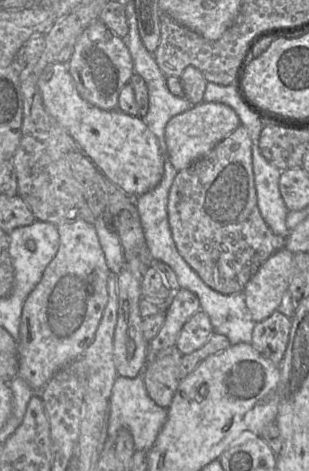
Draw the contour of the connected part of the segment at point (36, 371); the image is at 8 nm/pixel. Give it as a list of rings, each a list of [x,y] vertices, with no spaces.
[[[72,220],[57,225],[59,248],[43,272],[36,287],[27,297],[22,310],[18,352],[18,376],[39,393],[52,376],[64,365],[81,358],[92,343],[108,302],[107,280],[110,270],[93,223]]]

